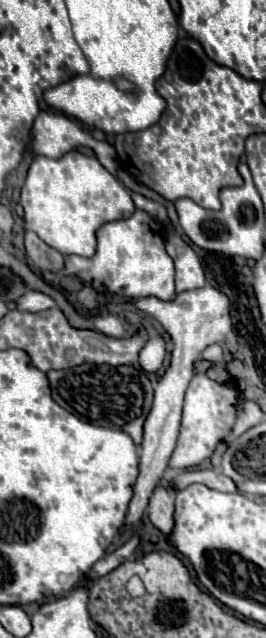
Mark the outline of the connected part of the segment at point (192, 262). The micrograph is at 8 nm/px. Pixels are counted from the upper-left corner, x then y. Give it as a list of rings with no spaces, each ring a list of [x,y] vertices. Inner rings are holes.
[[[169,234],[165,240],[165,250],[175,262],[175,290],[195,290],[206,284],[205,272],[195,250],[177,234]]]

